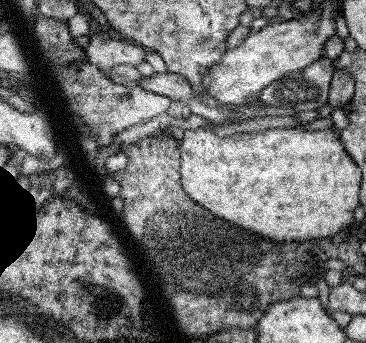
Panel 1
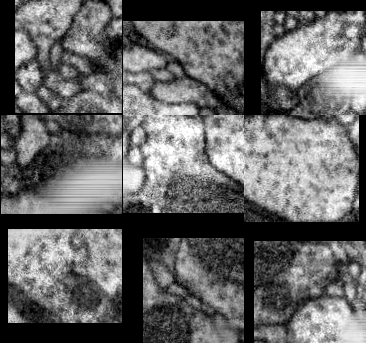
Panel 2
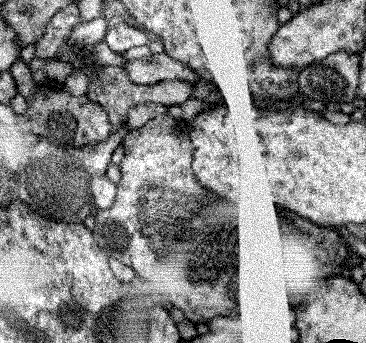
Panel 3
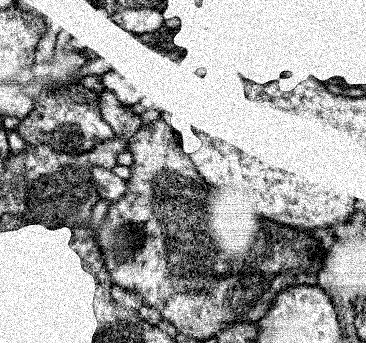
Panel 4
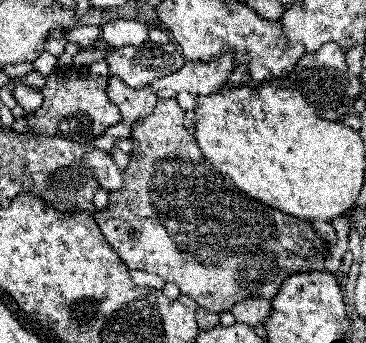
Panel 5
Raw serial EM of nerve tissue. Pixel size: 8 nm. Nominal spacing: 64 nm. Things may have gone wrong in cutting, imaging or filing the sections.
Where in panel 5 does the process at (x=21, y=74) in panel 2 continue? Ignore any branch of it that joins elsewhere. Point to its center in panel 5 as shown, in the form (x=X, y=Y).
(x=30, y=98)

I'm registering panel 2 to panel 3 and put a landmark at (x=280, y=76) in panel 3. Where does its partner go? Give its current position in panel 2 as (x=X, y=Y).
(x=280, y=88)

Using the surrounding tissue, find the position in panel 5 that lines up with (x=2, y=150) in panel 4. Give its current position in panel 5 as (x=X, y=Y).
(x=11, y=137)

